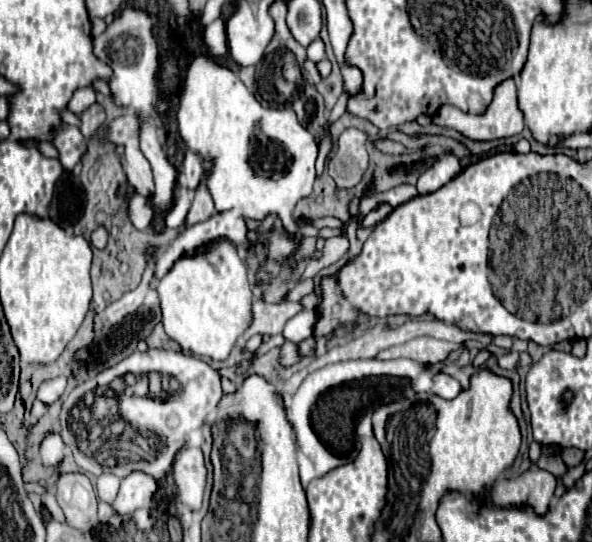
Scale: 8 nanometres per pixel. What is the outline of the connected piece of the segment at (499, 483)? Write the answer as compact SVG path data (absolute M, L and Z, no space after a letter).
M529 469L535 473L523 473L515 479L497 479L491 491L495 505L529 505L537 513L545 513L557 487L557 479L545 469Z

